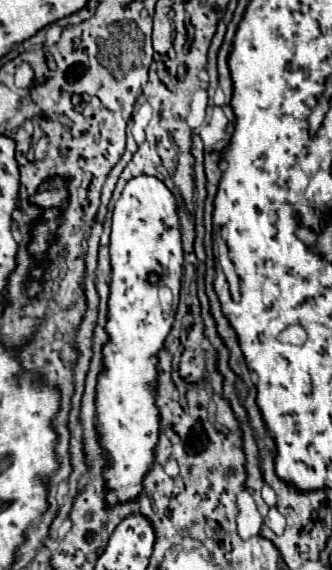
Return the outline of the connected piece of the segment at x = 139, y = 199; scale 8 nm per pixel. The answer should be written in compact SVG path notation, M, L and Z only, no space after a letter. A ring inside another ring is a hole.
M136 176L132 180L128 180L128 184L124 186L116 206L114 206L114 216L112 216L112 234L110 234L110 264L112 264L112 282L110 282L110 298L108 298L108 318L106 318L106 334L108 340L102 348L102 372L98 374L98 384L96 384L96 434L98 434L98 442L104 450L104 456L108 460L108 468L106 468L106 506L116 506L118 502L126 504L126 502L134 502L138 500L138 494L142 494L142 482L146 478L146 474L152 470L154 466L154 446L158 446L158 434L160 434L160 422L158 422L158 406L154 406L154 374L158 368L158 350L162 350L166 336L172 330L172 320L176 316L176 308L178 308L178 294L180 294L180 278L182 278L182 242L180 242L180 226L178 226L178 212L176 212L176 202L174 202L174 194L164 186L162 180L154 178L154 176ZM150 274L158 274L158 282L152 284L148 280Z

